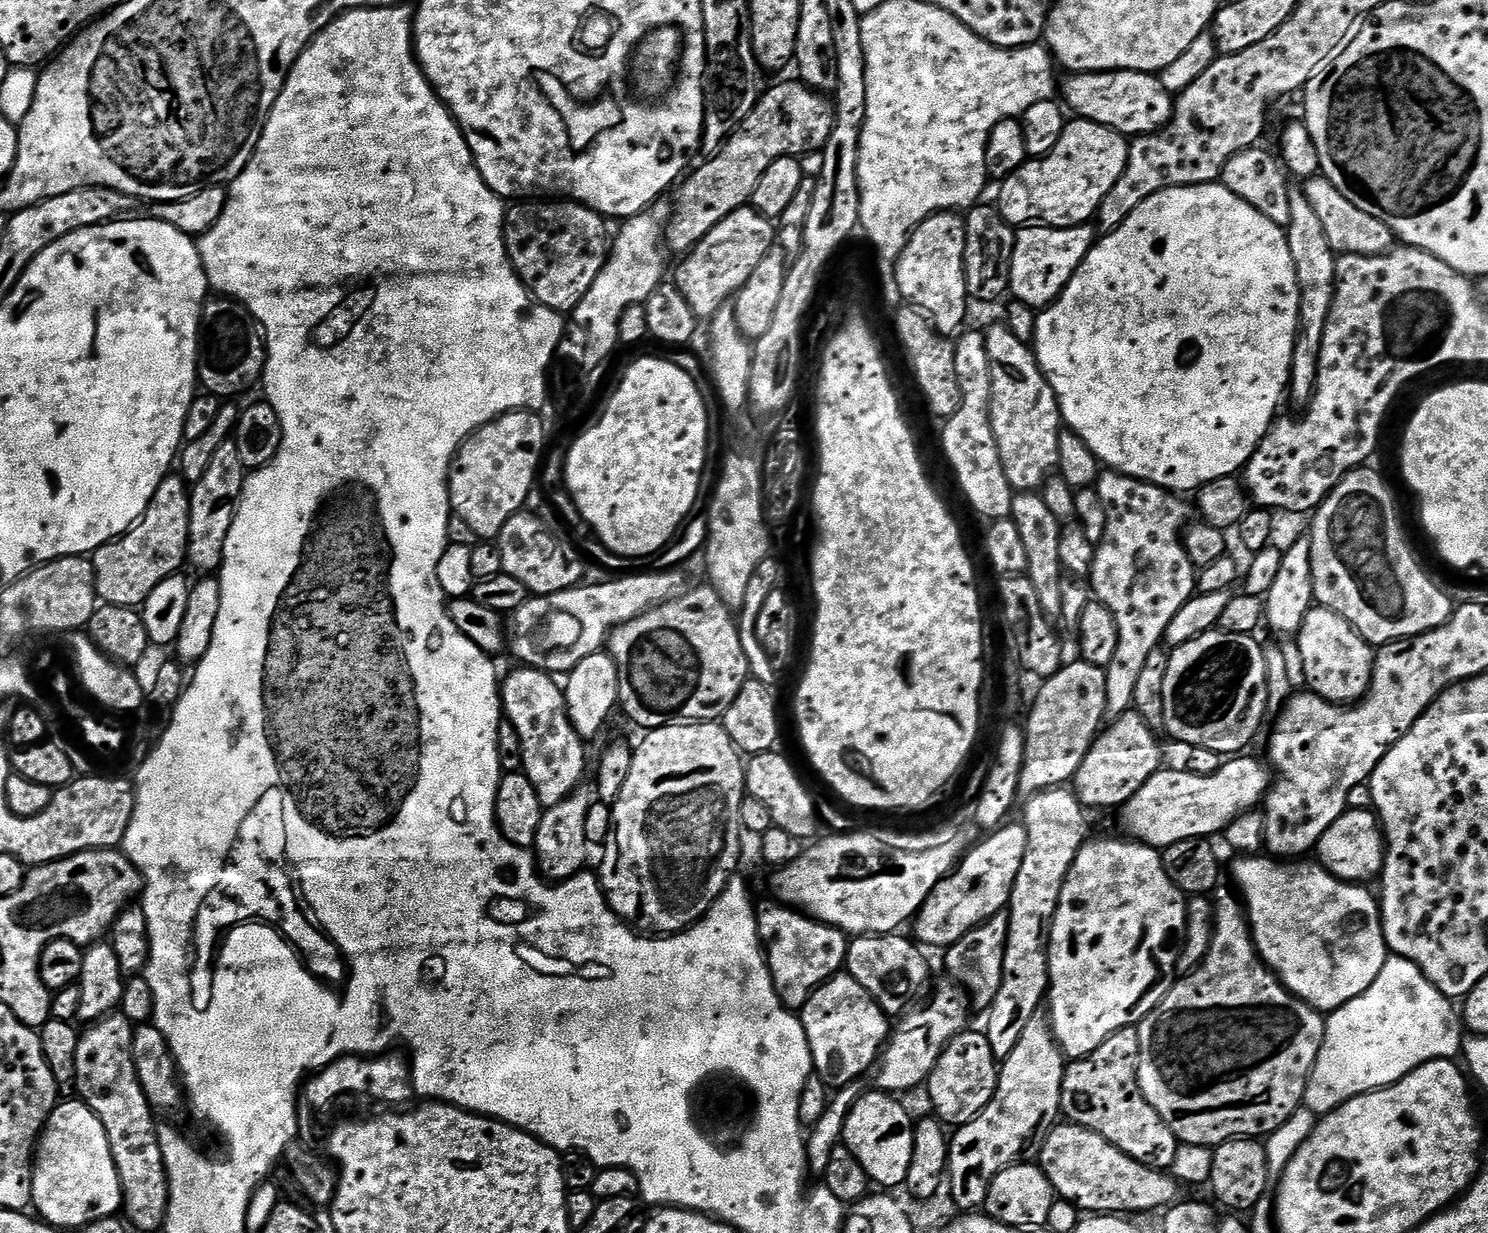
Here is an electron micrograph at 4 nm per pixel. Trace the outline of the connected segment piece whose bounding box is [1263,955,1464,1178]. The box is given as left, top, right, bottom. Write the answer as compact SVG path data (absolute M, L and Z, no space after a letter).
M1389 955L1373 986L1325 1019L1322 1048L1304 1091L1304 1106L1263 1141L1269 1177L1283 1176L1290 1158L1310 1138L1318 1116L1334 1111L1362 1093L1389 1088L1428 1061L1455 1059L1464 1030L1452 1004L1418 966L1409 959Z

